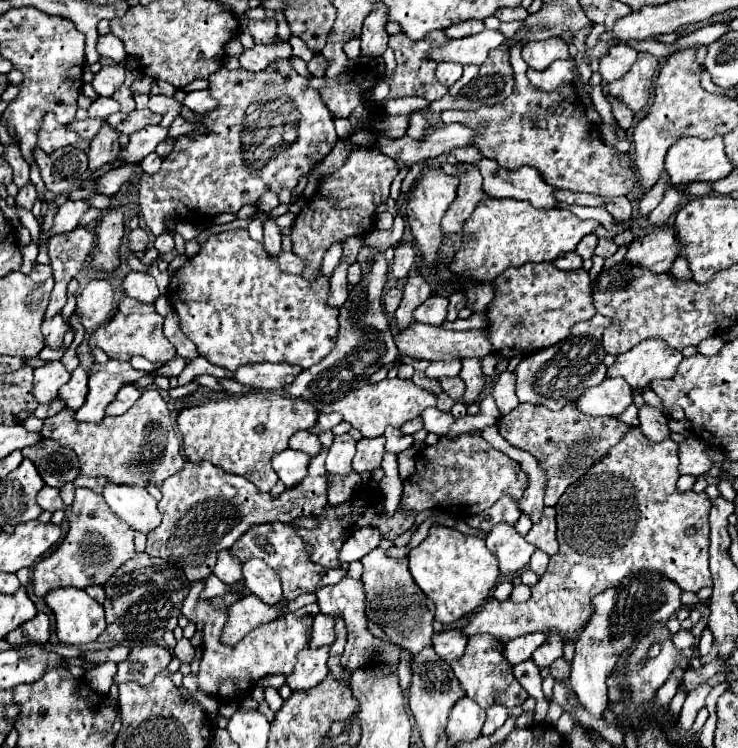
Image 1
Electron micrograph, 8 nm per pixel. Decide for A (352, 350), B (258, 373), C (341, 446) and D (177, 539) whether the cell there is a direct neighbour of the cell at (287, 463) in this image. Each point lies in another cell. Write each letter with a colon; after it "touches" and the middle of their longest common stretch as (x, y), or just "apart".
A: apart
B: apart
C: apart
D: touches (304, 476)

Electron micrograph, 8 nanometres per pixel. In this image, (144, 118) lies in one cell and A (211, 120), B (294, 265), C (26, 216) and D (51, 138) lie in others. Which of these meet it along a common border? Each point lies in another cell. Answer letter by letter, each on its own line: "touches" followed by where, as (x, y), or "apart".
A: apart
B: apart
C: apart
D: apart

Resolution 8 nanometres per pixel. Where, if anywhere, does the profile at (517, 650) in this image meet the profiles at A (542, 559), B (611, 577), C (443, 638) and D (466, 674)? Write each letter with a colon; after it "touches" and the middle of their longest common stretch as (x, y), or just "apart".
A: apart
B: touches (526, 634)
C: apart
D: touches (505, 656)

